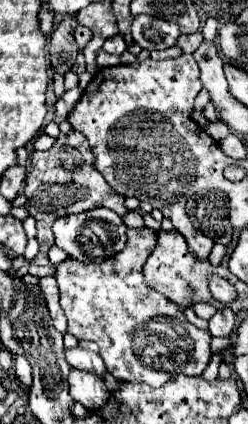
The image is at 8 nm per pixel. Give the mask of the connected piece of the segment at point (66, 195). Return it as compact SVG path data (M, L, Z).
M78 130L60 134L48 152L32 152L24 194L28 198L26 210L36 220L36 230L38 230L36 240L40 242L40 252L32 260L32 264L38 264L38 266L50 266L48 250L54 244L52 240L54 235L50 228L56 218L64 214L72 214L72 212L92 210L96 206L110 208L120 216L126 216L126 212L130 212L124 206L124 198L118 194L112 194L112 188L108 186L108 182L94 168L94 154L90 150L88 138L84 138L84 134L80 134Z

